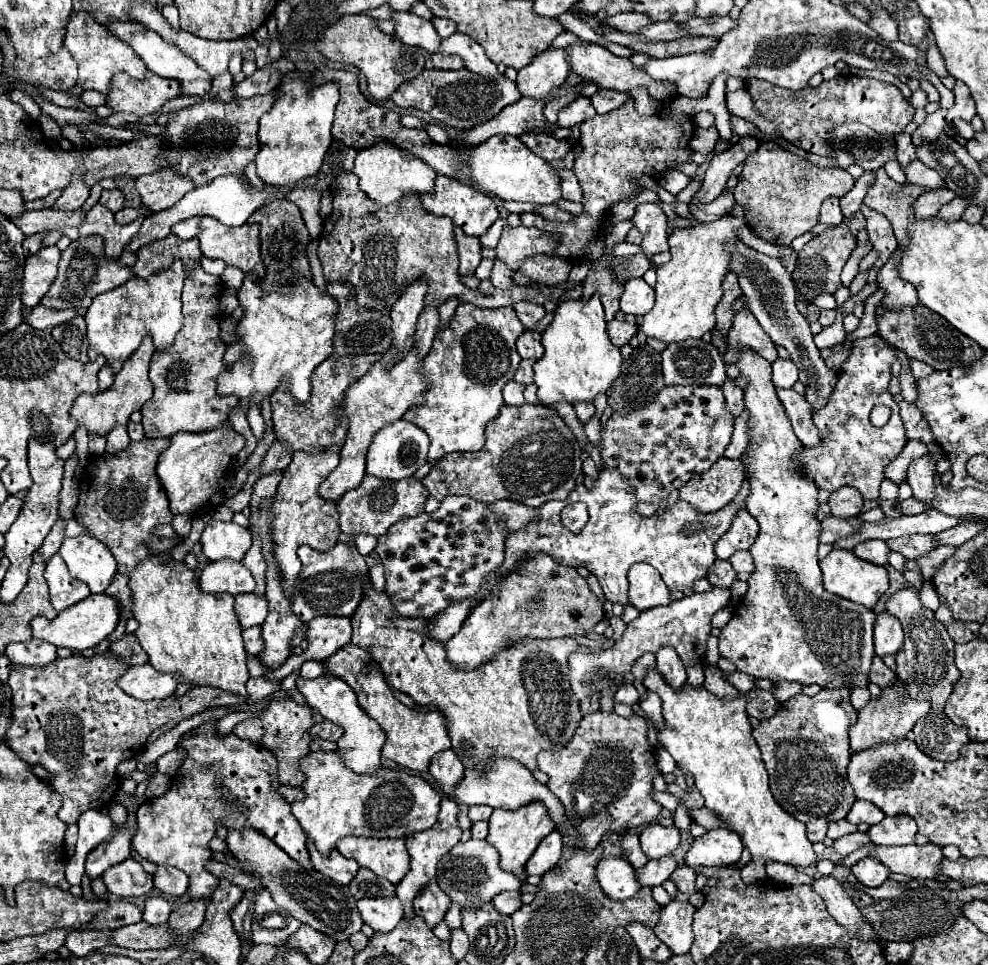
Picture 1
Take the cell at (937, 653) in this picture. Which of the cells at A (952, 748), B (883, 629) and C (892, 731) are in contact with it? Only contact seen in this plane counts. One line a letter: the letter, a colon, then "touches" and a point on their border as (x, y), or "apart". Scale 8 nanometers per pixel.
A: touches (936, 711)
B: touches (901, 627)
C: touches (912, 698)

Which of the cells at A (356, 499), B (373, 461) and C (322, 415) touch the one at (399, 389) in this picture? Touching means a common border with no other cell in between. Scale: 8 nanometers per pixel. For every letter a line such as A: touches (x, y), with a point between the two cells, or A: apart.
A: touches (354, 487)
B: touches (372, 439)
C: touches (345, 394)

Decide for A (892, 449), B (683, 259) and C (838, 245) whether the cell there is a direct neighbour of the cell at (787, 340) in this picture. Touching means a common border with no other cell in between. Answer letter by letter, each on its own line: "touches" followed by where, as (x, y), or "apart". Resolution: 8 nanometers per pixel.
A: touches (830, 394)
B: touches (730, 252)
C: touches (795, 285)

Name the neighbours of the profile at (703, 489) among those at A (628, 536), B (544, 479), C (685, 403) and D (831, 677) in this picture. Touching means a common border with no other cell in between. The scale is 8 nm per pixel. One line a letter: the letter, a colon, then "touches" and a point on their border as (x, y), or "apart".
A: touches (701, 510)
B: apart
C: touches (700, 472)
D: touches (743, 468)

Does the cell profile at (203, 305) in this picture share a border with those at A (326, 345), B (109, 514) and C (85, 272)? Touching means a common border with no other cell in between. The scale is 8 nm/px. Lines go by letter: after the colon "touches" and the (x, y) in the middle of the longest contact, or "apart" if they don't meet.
A: touches (217, 384)
B: touches (157, 438)
C: apart

